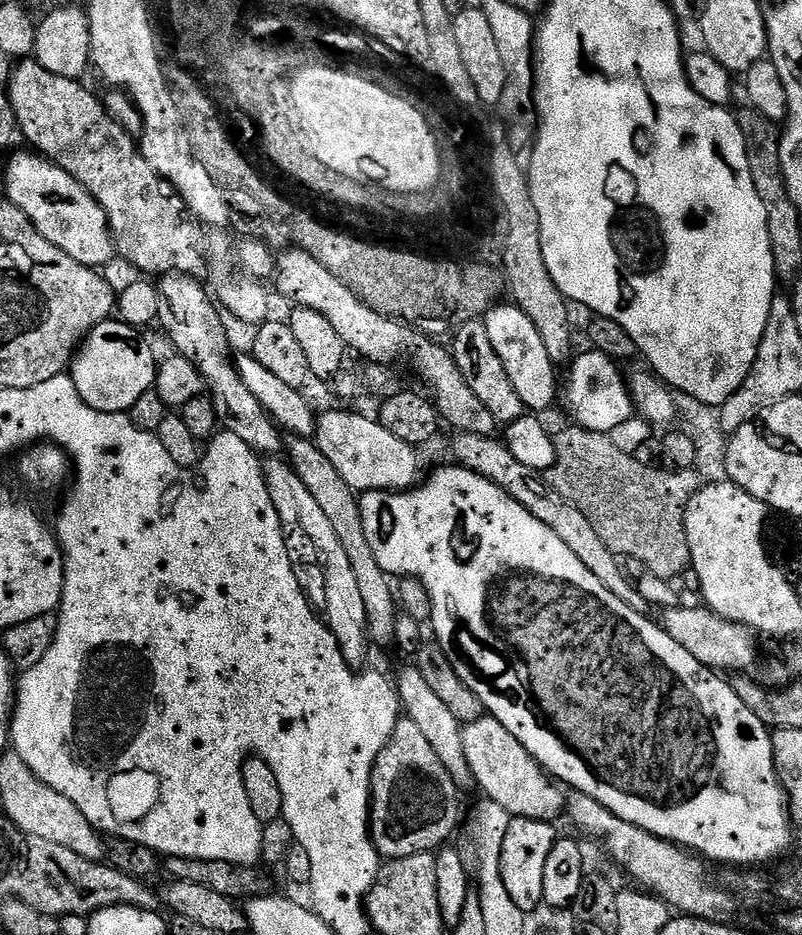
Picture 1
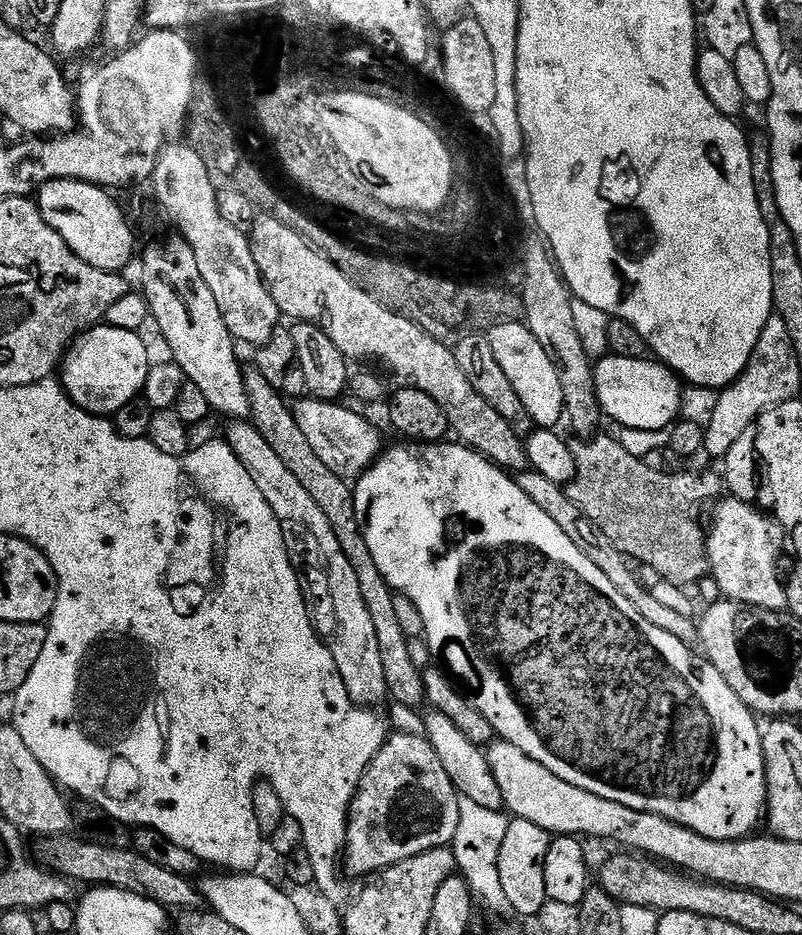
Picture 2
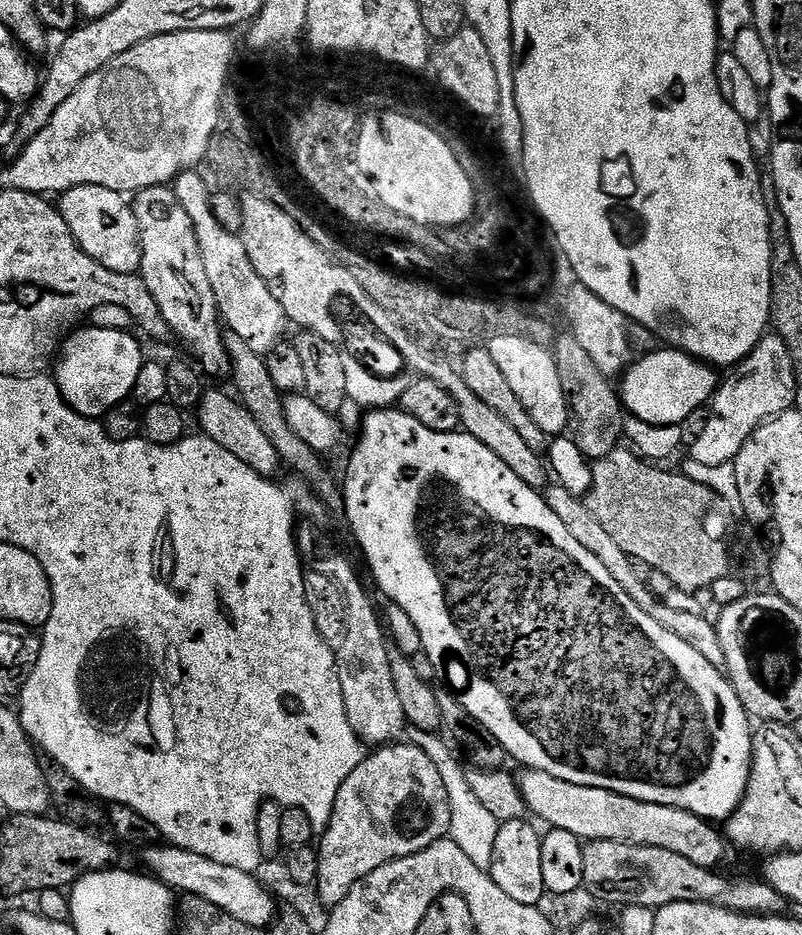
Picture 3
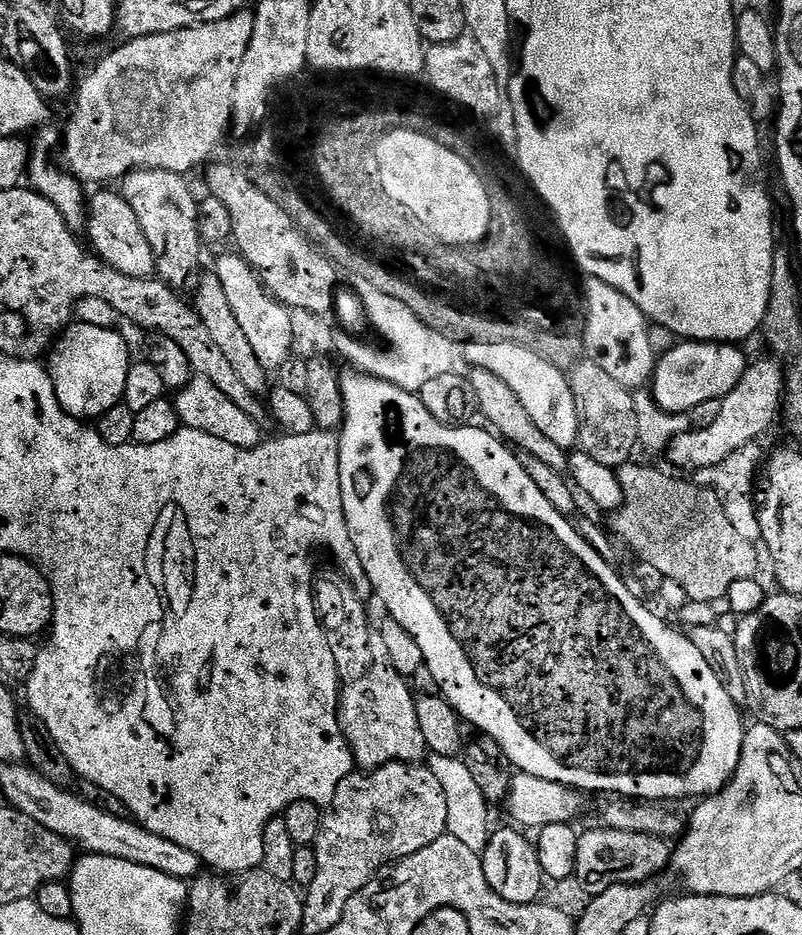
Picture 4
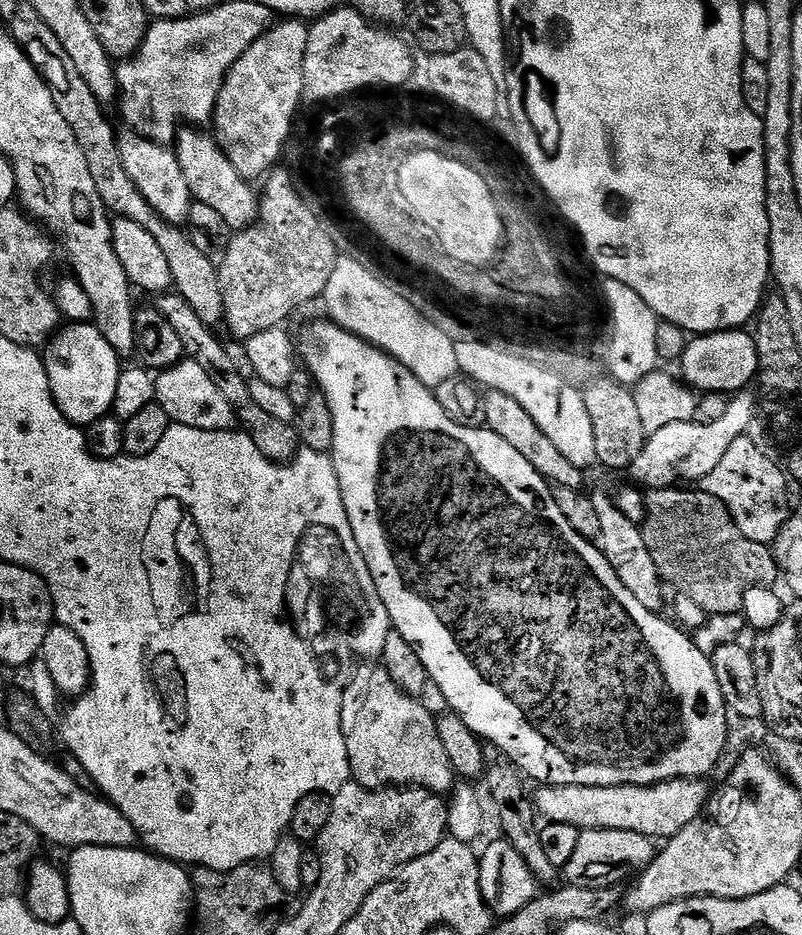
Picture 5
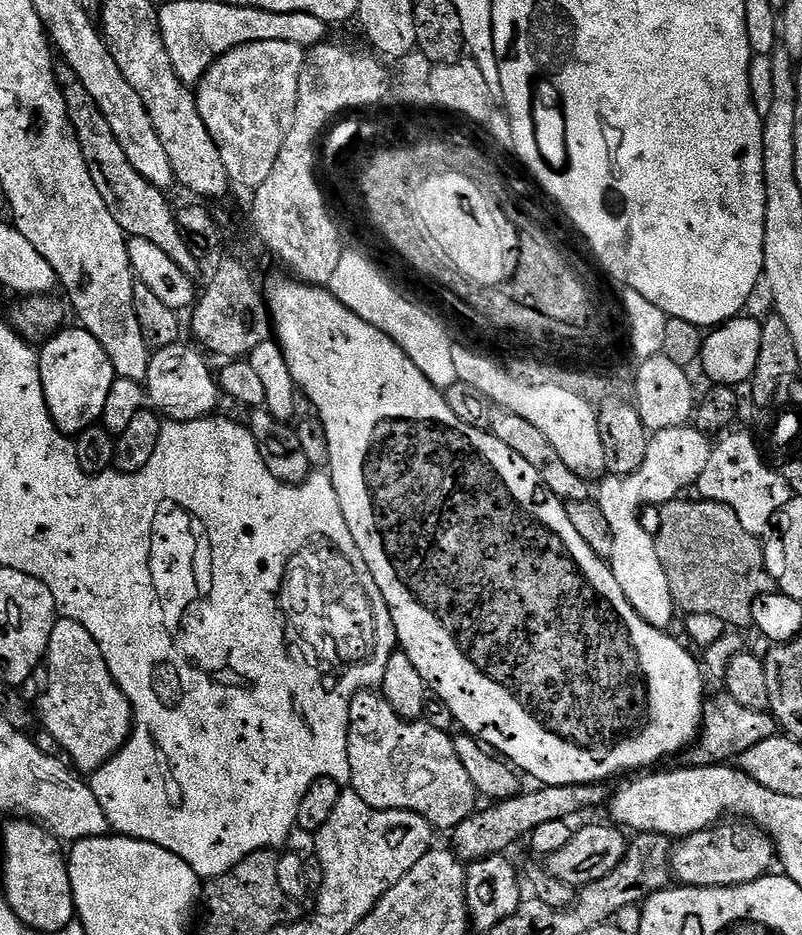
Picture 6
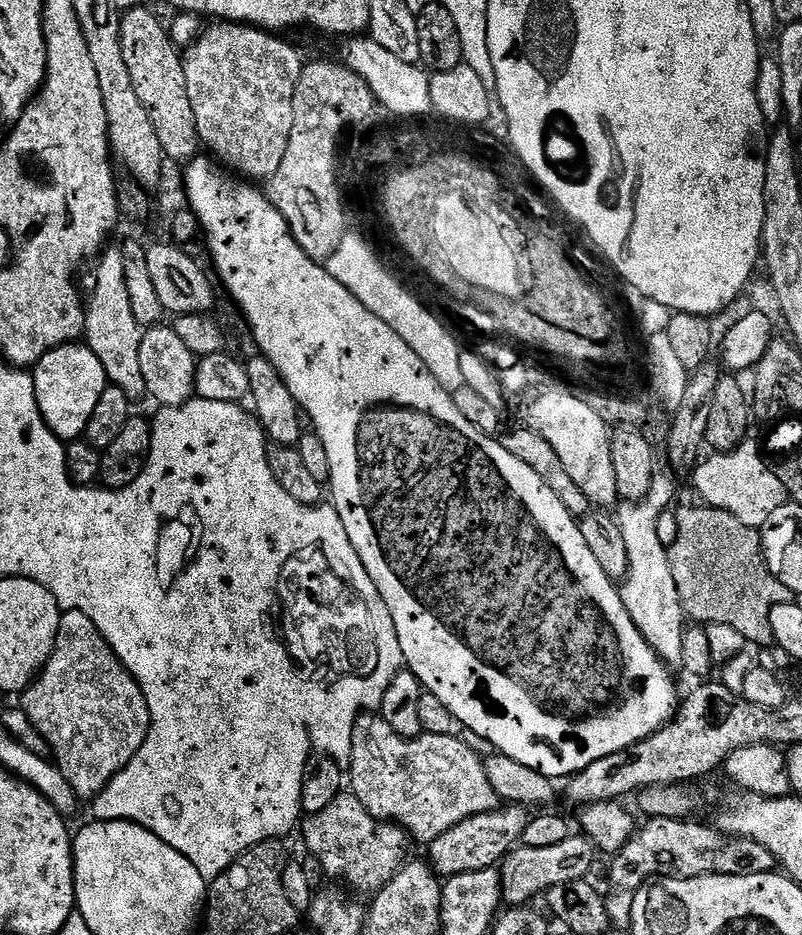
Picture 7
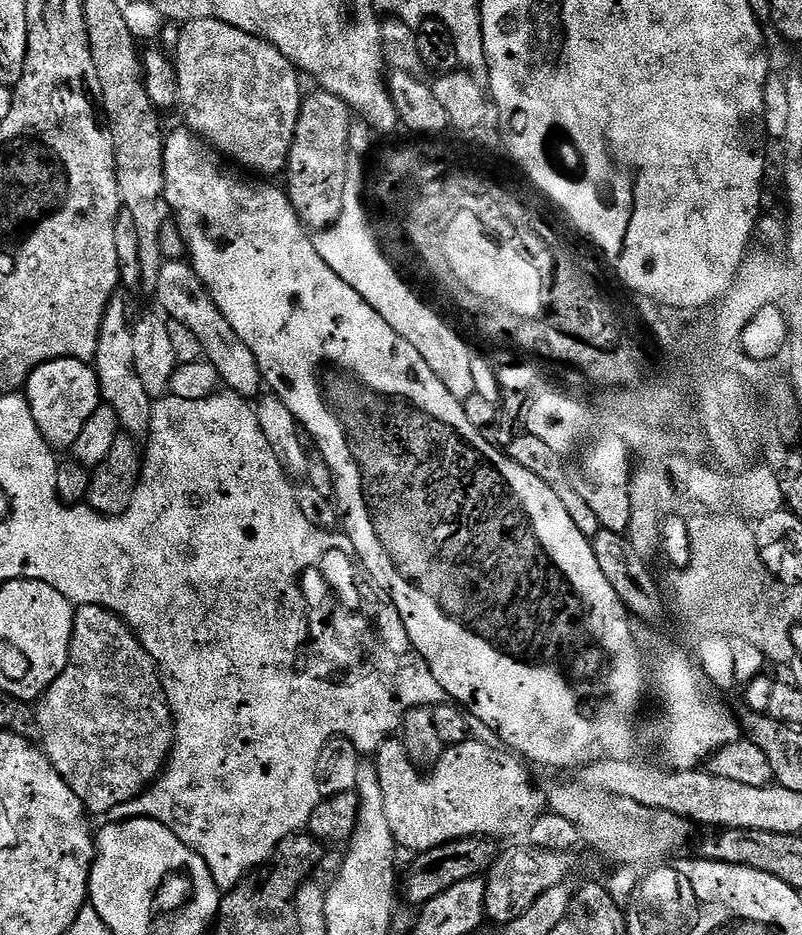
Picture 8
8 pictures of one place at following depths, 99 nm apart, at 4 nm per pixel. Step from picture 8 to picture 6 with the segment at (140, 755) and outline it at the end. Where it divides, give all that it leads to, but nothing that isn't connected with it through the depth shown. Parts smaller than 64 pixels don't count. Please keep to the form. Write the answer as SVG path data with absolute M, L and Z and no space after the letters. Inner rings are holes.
M57 619L54 630L50 630L47 668L48 685L40 696L40 708L38 704L39 723L44 723L43 731L58 738L64 756L77 773L96 772L128 741L132 732L130 702L114 682L100 643L78 622Z

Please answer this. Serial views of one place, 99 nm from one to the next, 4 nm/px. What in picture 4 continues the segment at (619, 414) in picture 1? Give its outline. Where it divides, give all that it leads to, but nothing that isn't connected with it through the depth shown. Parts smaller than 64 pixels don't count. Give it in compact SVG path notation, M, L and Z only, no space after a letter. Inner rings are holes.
M690 340L678 342L666 355L659 357L656 362L656 369L650 381L650 391L656 404L664 412L670 413L691 413L693 408L702 406L702 402L711 400L723 400L742 382L742 374L748 369L749 357L744 357L743 347L736 344L717 344L703 340Z

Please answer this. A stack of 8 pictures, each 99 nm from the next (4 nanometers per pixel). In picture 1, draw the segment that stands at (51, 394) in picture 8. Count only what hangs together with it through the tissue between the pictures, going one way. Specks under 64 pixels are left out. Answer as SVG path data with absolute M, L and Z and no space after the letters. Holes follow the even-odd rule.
M109 318L85 336L84 343L76 349L70 365L70 375L82 402L99 412L127 413L142 398L142 394L153 391L156 382L158 356L152 353L152 348L143 340L141 329L132 328L119 318Z

